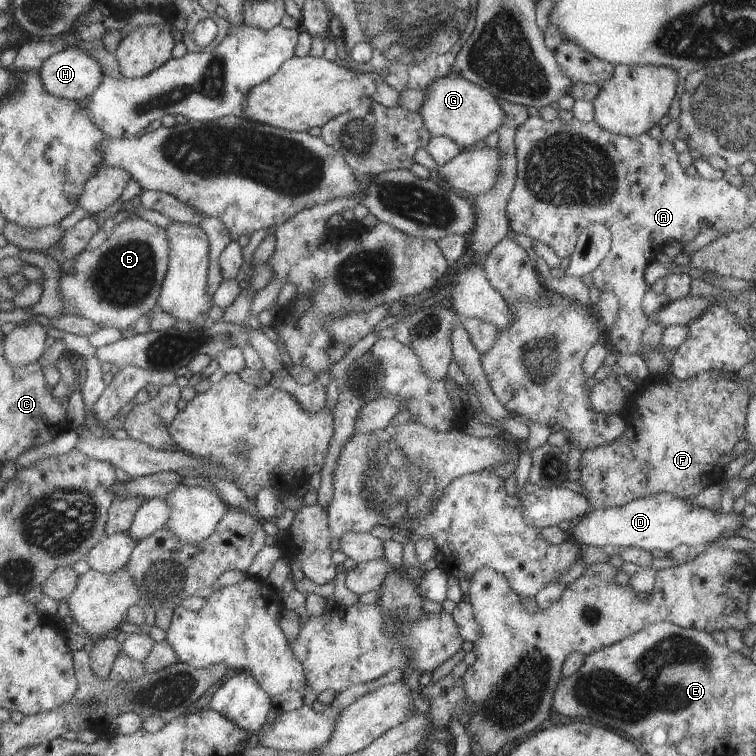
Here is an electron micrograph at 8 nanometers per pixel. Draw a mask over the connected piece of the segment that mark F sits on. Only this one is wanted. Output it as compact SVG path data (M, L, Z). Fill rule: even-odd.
M720 371L698 372L688 379L649 376L639 382L640 391L630 395L619 415L626 421L626 430L618 439L601 447L581 452L578 462L577 484L593 509L620 507L635 499L657 493L671 493L682 499L692 499L703 488L698 487L698 476L709 476L721 454L729 454L735 442L746 435L746 410L749 394L742 384L722 377Z

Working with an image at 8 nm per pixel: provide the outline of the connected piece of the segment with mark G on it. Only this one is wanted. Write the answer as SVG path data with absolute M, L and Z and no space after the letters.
M451 75L428 84L418 113L431 137L445 135L461 149L471 148L478 140L483 140L487 134L495 131L505 118L498 97L462 76Z

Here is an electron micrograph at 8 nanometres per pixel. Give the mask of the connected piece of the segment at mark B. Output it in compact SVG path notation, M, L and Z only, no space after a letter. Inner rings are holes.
M135 217L113 225L100 246L89 252L83 250L75 256L77 262L72 274L62 275L60 287L63 293L64 314L82 316L94 322L98 328L116 328L122 333L127 333L139 316L157 307L162 280L166 278L166 268L169 266L169 252L169 240L164 228Z

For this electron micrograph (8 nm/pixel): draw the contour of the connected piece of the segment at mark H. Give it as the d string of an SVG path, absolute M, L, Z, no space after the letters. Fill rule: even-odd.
M69 47L50 56L39 70L52 95L82 102L102 82L102 65L79 47Z

